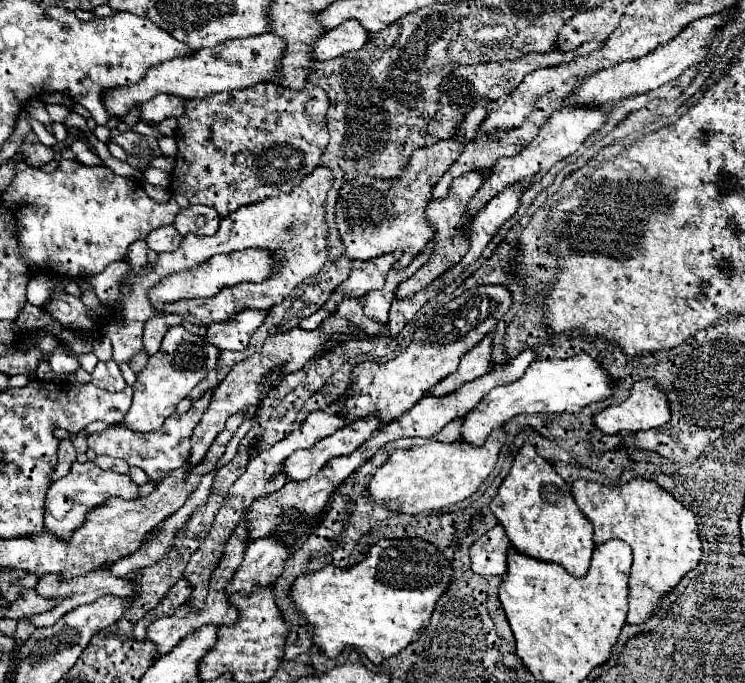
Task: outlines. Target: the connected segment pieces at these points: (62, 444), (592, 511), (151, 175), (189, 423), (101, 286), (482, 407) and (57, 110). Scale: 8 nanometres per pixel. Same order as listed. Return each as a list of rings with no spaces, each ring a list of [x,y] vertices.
[[[59,440],[59,462],[57,462],[57,468],[53,472],[53,480],[63,478],[69,472],[75,456],[77,456],[77,452],[75,452],[73,442],[71,440]]]
[[[631,478],[617,486],[575,480],[571,484],[571,494],[579,510],[593,522],[595,540],[619,538],[633,548],[627,622],[645,622],[645,618],[653,614],[659,598],[673,590],[681,576],[701,560],[701,540],[695,514],[679,504],[657,482],[645,478]]]
[[[147,168],[147,170],[143,172],[143,176],[145,176],[145,180],[147,180],[149,184],[153,184],[153,186],[163,186],[163,188],[169,186],[169,174],[165,174],[165,172],[159,170],[159,168]]]
[[[211,390],[197,402],[193,402],[191,410],[185,414],[173,414],[169,416],[163,426],[157,432],[147,432],[147,434],[135,434],[129,428],[125,428],[123,424],[113,424],[109,426],[105,432],[97,432],[89,436],[89,448],[93,448],[97,454],[107,454],[107,456],[115,456],[115,458],[123,458],[129,466],[139,466],[147,472],[149,480],[159,482],[167,472],[181,468],[187,458],[189,458],[189,440],[193,434],[193,428],[197,426],[197,422],[201,420],[201,414],[205,412],[205,408],[209,406],[211,400]]]
[[[125,260],[121,262],[113,262],[109,268],[103,270],[103,274],[97,274],[97,276],[91,276],[87,278],[87,282],[91,284],[91,288],[95,290],[97,298],[107,304],[107,306],[113,306],[117,304],[119,300],[119,294],[121,294],[121,276],[127,274],[129,270],[129,264]]]
[[[581,352],[575,358],[567,360],[535,360],[529,364],[527,372],[509,384],[497,386],[489,396],[485,396],[473,412],[463,418],[461,440],[481,446],[491,430],[501,428],[509,418],[517,414],[535,414],[535,412],[579,412],[581,406],[599,402],[611,396],[611,378],[601,364],[595,362],[589,354]]]
[[[45,104],[45,110],[47,110],[47,114],[51,116],[53,122],[63,122],[65,116],[69,114],[69,108],[61,106],[61,104]]]

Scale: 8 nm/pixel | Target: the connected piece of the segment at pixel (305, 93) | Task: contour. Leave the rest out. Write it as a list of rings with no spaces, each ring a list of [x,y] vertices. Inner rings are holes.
[[[261,82],[257,86],[249,86],[249,90],[233,90],[233,92],[221,92],[221,94],[213,94],[213,96],[205,96],[199,100],[185,100],[185,114],[181,118],[177,118],[177,146],[179,152],[175,156],[175,170],[171,174],[171,186],[169,190],[175,190],[179,194],[183,194],[191,204],[205,204],[217,210],[217,214],[223,218],[227,214],[231,214],[233,210],[237,210],[239,206],[245,204],[257,204],[269,196],[277,196],[281,192],[291,192],[295,186],[301,184],[301,180],[319,164],[321,154],[325,152],[325,146],[329,142],[329,132],[327,132],[327,124],[325,124],[325,114],[329,108],[329,98],[327,94],[319,88],[313,86],[311,82],[305,84],[303,90],[295,92],[295,90],[287,90],[283,86],[275,86],[271,82]]]

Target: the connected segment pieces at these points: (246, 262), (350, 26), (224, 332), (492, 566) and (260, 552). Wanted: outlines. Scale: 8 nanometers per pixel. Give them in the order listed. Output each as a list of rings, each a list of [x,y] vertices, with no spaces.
[[[241,250],[241,252],[221,254],[211,258],[203,266],[163,278],[155,288],[149,290],[149,298],[151,304],[157,308],[161,308],[165,302],[175,302],[181,298],[209,298],[215,296],[225,286],[235,286],[239,282],[263,282],[273,270],[275,270],[275,260],[265,250]]]
[[[345,20],[333,30],[323,32],[311,46],[313,60],[337,58],[345,52],[359,50],[369,38],[369,32],[357,20]]]
[[[241,310],[227,322],[211,324],[207,328],[205,340],[213,344],[217,350],[245,350],[251,334],[261,326],[263,320],[263,310]]]
[[[495,526],[471,546],[471,570],[483,578],[501,576],[507,570],[507,550],[511,548],[503,526]]]
[[[259,538],[247,544],[243,562],[235,570],[225,594],[231,596],[239,590],[253,592],[253,588],[267,588],[283,570],[283,562],[289,558],[287,546],[277,538]]]

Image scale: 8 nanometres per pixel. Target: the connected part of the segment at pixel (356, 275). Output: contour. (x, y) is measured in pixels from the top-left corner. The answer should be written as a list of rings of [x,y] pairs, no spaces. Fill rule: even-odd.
[[[393,252],[393,254],[383,254],[383,256],[367,260],[367,262],[355,262],[355,268],[351,270],[349,278],[345,282],[341,282],[341,286],[337,286],[337,290],[331,294],[329,302],[325,302],[325,306],[317,314],[305,318],[299,326],[317,328],[337,308],[337,304],[343,298],[361,298],[371,290],[381,290],[385,284],[385,274],[391,270],[391,264],[399,258],[401,258],[401,252]]]

